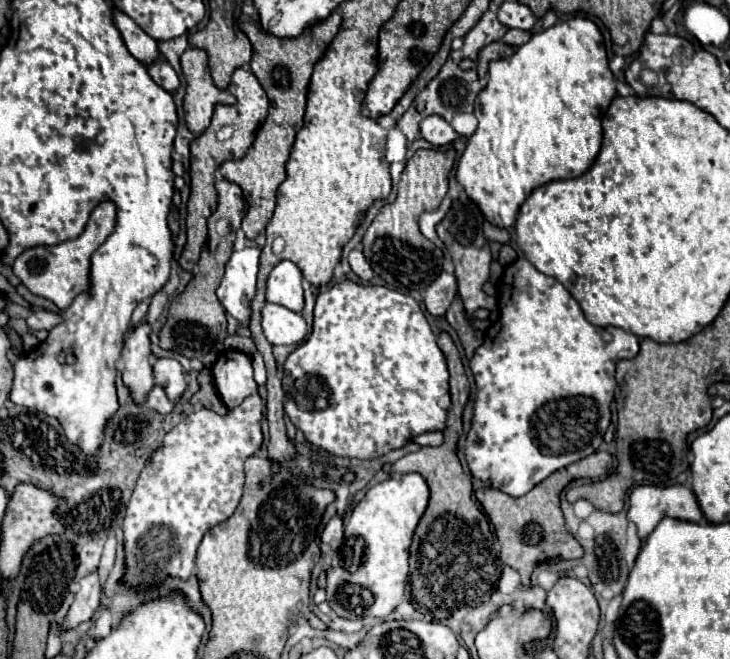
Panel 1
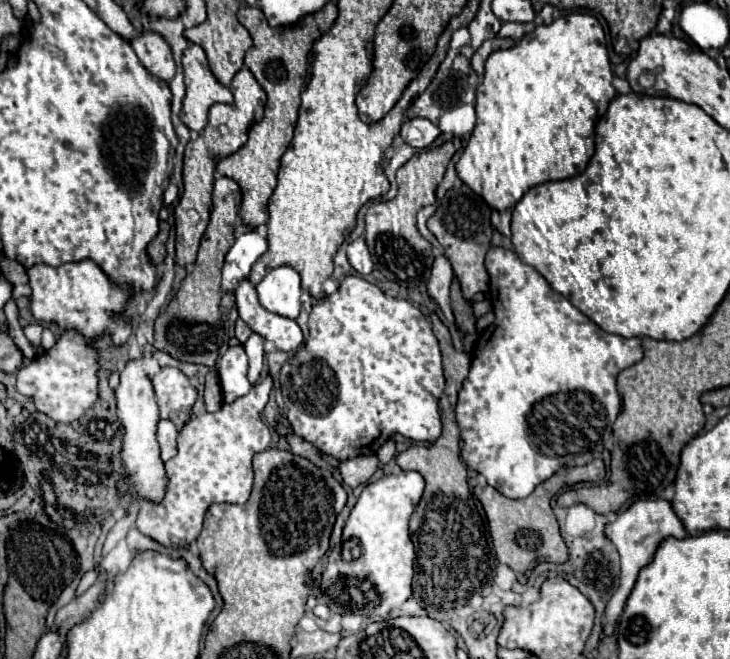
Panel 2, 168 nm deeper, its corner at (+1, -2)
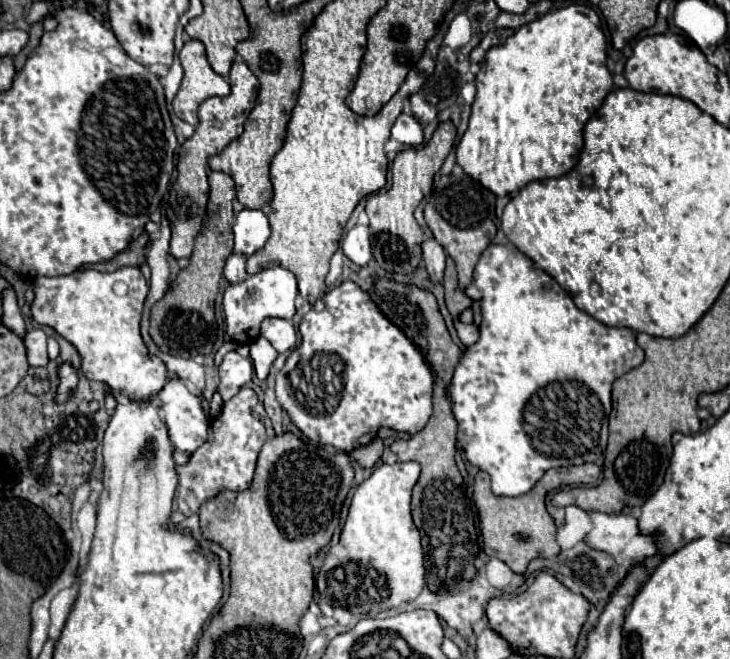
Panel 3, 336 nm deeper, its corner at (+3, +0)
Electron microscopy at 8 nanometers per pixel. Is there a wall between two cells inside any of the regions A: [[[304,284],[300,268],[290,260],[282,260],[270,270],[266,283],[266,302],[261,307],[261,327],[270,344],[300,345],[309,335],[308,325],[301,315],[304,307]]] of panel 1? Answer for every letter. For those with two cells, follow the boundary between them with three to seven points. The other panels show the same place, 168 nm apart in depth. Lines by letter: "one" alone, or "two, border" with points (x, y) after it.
A: two, border (266, 302), (278, 303), (300, 313)

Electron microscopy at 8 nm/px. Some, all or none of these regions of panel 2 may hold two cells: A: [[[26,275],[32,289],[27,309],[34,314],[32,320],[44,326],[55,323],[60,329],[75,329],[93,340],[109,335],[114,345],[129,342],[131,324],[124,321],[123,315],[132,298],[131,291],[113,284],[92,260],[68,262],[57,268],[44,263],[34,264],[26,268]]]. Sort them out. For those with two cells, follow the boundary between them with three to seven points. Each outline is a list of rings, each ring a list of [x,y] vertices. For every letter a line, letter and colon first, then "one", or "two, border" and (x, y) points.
A: one

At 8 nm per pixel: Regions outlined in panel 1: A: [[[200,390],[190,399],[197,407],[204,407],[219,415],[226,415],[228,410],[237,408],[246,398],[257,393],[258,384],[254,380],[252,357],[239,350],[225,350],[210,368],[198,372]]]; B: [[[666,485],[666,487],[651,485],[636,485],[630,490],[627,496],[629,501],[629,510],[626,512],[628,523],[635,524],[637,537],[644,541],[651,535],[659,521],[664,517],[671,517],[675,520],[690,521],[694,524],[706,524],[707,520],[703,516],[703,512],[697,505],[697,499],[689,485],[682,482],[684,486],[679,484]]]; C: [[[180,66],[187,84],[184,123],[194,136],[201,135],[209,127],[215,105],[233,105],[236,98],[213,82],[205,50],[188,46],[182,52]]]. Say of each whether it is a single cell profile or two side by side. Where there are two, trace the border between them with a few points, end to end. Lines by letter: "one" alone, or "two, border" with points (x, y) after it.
A: two, border (210, 368), (217, 394), (228, 409)
B: one
C: one

